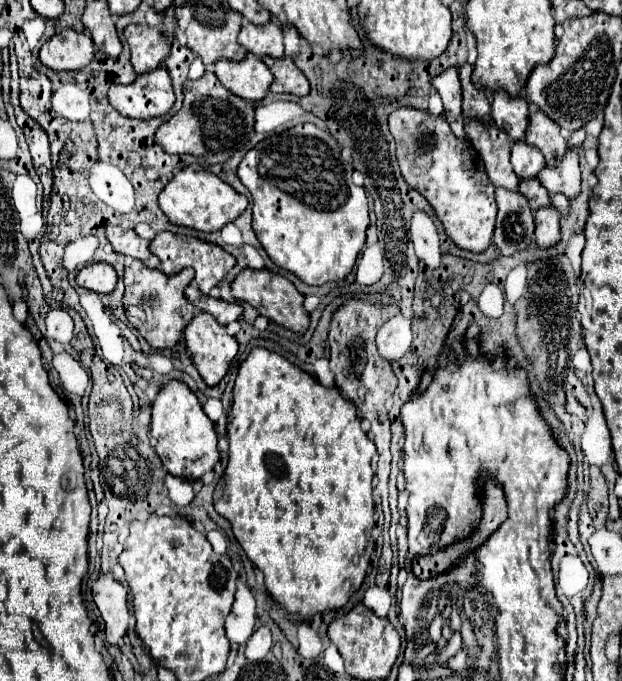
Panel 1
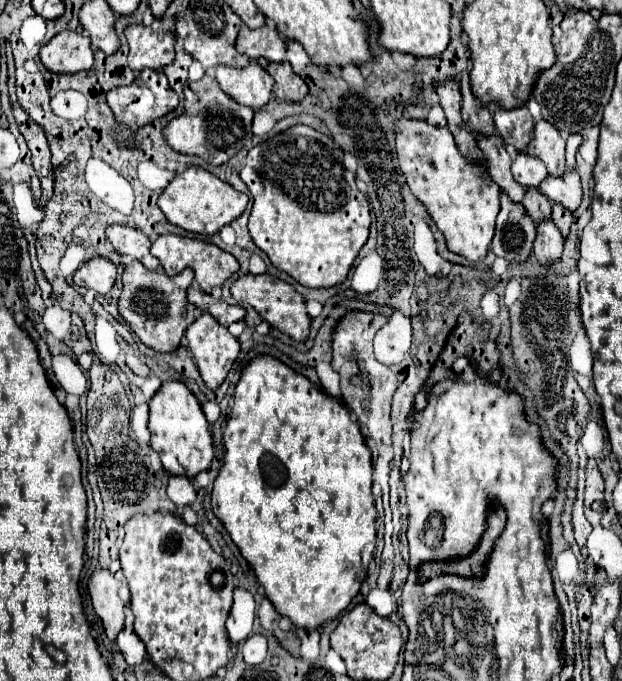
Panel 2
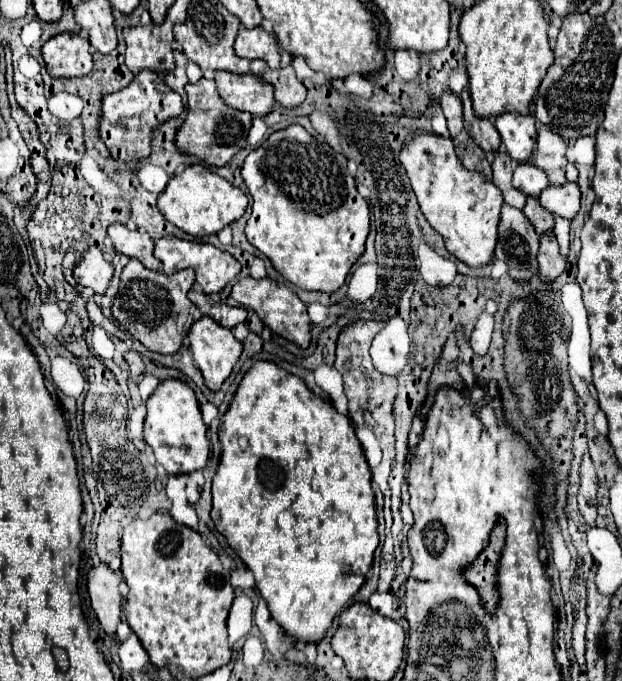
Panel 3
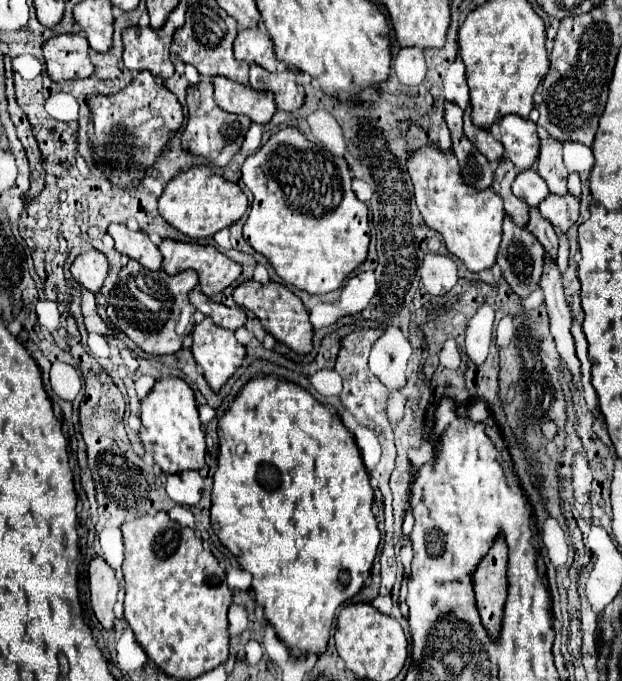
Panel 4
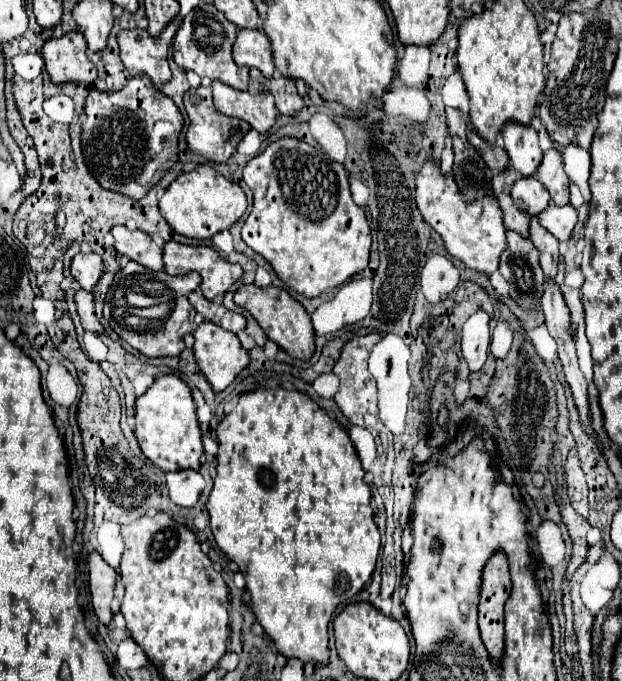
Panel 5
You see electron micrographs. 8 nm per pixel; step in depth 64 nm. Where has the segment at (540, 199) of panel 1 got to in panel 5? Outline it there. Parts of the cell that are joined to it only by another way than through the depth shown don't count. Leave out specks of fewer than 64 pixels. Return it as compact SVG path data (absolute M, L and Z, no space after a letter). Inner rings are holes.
M538 218L530 220L530 240L540 252L540 266L546 280L554 280L558 274L558 240L540 226Z

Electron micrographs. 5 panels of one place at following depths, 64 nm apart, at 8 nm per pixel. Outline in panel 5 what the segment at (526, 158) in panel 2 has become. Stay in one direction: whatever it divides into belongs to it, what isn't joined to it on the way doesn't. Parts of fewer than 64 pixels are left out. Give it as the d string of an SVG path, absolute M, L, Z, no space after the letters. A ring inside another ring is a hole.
M522 178L514 182L510 196L522 212L528 212L528 216L538 216L550 204L548 190L536 178Z

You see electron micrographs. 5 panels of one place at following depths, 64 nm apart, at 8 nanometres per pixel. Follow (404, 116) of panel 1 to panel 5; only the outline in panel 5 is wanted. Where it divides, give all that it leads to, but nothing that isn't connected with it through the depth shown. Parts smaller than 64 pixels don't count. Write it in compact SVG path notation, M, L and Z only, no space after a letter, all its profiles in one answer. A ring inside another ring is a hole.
M428 162L416 176L416 204L424 220L442 236L448 254L464 262L468 268L480 270L488 276L498 270L500 254L506 246L506 232L502 226L502 212L494 196L466 204L452 174L444 176L436 162Z

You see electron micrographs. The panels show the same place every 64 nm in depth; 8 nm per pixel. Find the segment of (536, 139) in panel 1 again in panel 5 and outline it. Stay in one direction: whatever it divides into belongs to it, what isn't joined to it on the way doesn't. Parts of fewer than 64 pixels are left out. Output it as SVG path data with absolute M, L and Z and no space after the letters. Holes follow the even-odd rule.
M550 148L544 154L542 164L538 166L538 170L536 170L534 176L536 176L536 180L540 180L548 188L554 204L558 204L558 206L568 204L568 200L570 200L568 198L570 196L570 192L568 192L570 180L566 176L564 168L562 168L562 158L560 158L560 152L558 150Z

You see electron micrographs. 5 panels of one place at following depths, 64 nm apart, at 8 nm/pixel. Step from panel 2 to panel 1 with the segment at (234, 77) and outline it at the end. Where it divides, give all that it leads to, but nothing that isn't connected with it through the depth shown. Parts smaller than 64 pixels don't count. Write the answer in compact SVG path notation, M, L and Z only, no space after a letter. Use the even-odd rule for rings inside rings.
M246 54L242 62L220 60L214 64L214 74L220 78L222 86L228 88L228 92L250 100L252 104L266 98L274 80L272 72L254 54Z

